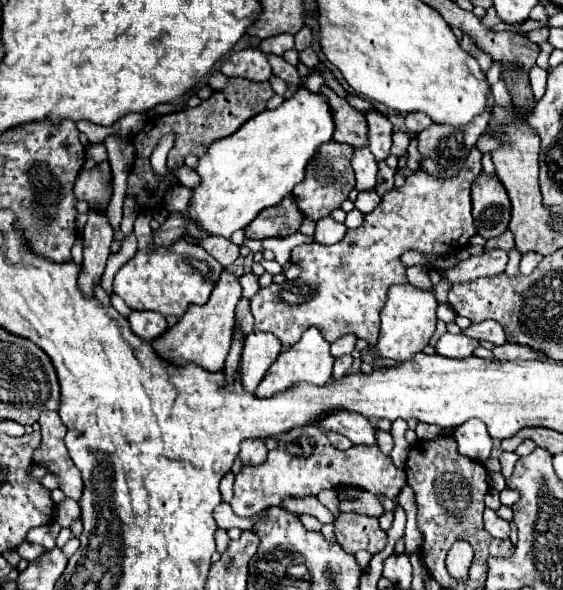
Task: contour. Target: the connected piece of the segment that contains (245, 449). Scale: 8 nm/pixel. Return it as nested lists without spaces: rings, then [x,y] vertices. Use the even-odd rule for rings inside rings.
[[[257,437],[257,439],[247,439],[241,443],[241,453],[239,453],[241,461],[245,465],[259,465],[267,459],[267,447],[265,447],[265,439]]]

